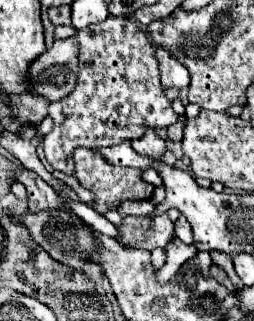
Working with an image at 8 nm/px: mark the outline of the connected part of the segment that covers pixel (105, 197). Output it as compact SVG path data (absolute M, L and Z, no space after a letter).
M79 147L73 153L75 176L77 180L87 180L87 188L95 192L95 210L105 214L107 210L115 210L119 206L119 202L123 200L143 200L143 198L151 198L153 194L153 186L145 184L141 180L141 170L139 168L119 168L119 166L111 166L107 164L99 154L95 154L93 150Z

